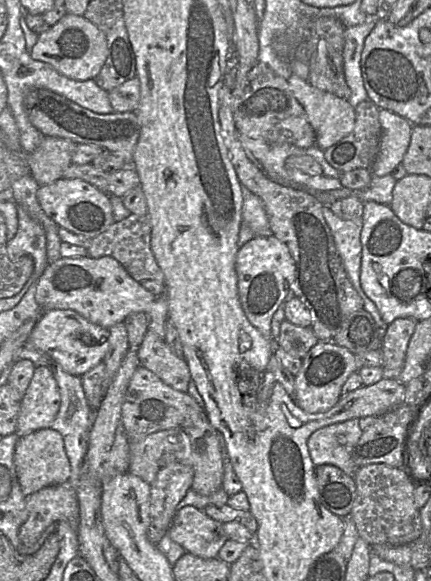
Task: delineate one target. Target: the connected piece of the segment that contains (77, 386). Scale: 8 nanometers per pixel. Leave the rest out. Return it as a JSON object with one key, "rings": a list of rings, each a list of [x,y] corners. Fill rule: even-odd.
{"rings":[[[27,342],[17,351],[18,360],[30,360],[36,367],[45,366],[52,372],[61,395],[61,404],[58,414],[51,424],[50,429],[58,431],[63,439],[65,451],[69,458],[72,469],[72,481],[76,486],[76,481],[82,473],[82,465],[89,447],[90,431],[94,424],[94,412],[90,408],[82,386],[82,379],[65,372],[61,366],[47,353],[37,350]]]}

